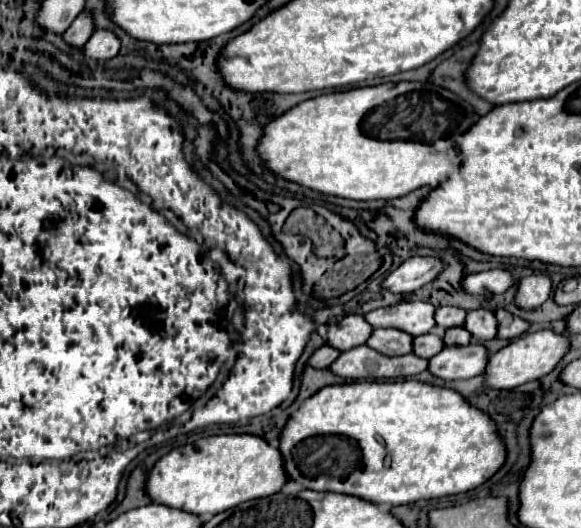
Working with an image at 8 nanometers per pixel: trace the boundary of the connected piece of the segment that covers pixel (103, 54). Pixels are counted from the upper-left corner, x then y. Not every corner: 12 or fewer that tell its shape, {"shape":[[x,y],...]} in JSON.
{"shape":[[97,30],[85,54],[97,60],[117,56],[121,42],[113,30]]}

